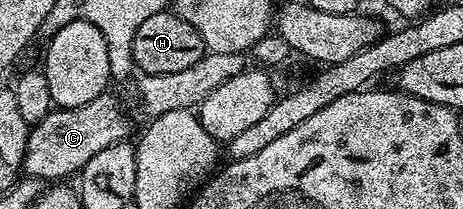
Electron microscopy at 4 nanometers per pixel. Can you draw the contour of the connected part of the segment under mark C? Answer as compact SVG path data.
M106 92L86 103L85 106L73 108L53 108L41 122L32 125L28 131L26 142L26 154L23 159L24 173L28 177L40 178L45 182L53 182L55 178L76 175L84 164L89 162L100 150L106 146L122 143L128 136L129 122L124 112L116 108L117 104L111 92Z

